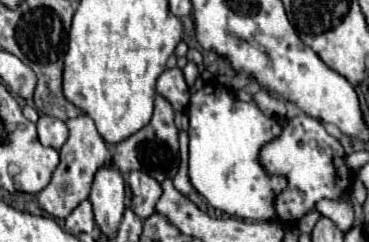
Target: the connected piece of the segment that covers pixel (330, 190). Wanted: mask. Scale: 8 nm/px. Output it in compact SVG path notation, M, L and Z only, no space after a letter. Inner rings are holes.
M308 115L288 119L282 129L282 135L262 147L260 161L270 173L278 173L288 179L288 187L276 197L276 213L282 223L296 223L306 211L314 209L318 199L324 197L336 199L344 195L352 181L352 175L346 167L342 145L324 131L318 119ZM334 153L336 153L336 165L334 165Z

